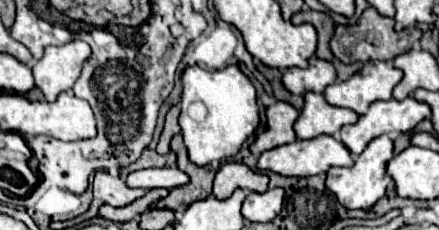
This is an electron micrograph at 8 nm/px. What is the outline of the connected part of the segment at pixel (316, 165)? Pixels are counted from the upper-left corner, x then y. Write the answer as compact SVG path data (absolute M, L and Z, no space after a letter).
M319 135L315 139L307 139L307 141L297 139L295 143L265 151L259 157L257 169L259 171L273 171L273 173L279 173L285 177L311 177L311 175L327 173L331 167L351 167L351 165L353 165L353 157L351 157L349 149L339 139L335 139L331 135Z

